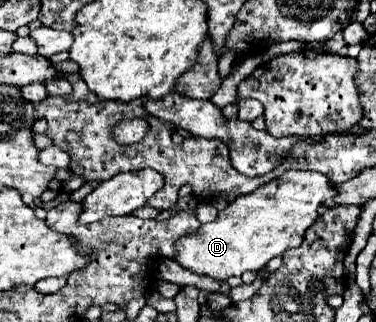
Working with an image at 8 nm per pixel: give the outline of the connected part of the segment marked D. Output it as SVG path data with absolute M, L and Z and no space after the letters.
M289 170L265 186L259 186L255 192L237 196L225 210L219 212L217 220L201 224L201 228L193 234L181 236L175 260L187 270L207 274L215 280L241 276L247 270L257 272L271 258L289 248L301 246L307 228L311 228L319 218L319 206L327 198L335 196L337 190L325 174Z

